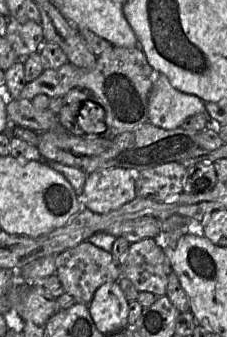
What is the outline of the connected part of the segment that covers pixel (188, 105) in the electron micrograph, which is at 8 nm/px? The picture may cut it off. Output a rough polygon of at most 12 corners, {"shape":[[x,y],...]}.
{"shape":[[159,75],[149,94],[149,123],[175,129],[205,112],[203,100]]}

